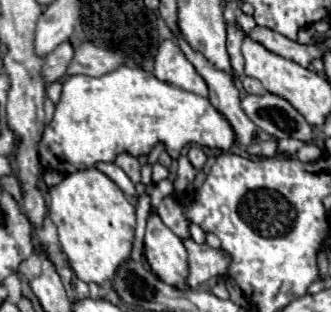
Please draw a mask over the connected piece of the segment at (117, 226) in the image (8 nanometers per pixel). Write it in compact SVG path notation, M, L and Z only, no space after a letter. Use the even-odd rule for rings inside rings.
M98 168L66 174L60 184L48 188L50 220L58 228L62 250L74 274L84 282L112 280L116 266L128 258L134 240L136 212L128 196Z

